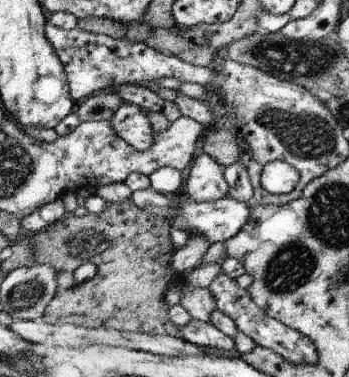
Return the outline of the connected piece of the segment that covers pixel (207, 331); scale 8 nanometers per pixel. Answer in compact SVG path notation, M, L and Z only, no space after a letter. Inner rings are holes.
M192 319L187 325L179 328L179 333L181 333L180 339L189 341L189 343L198 347L211 347L213 349L223 349L223 351L231 351L235 348L235 341L211 323Z

